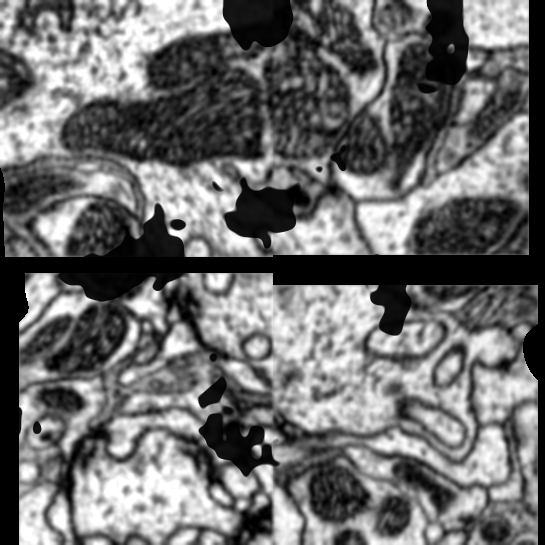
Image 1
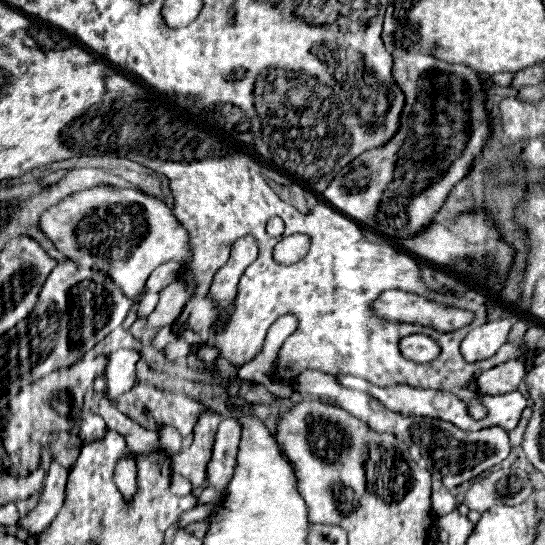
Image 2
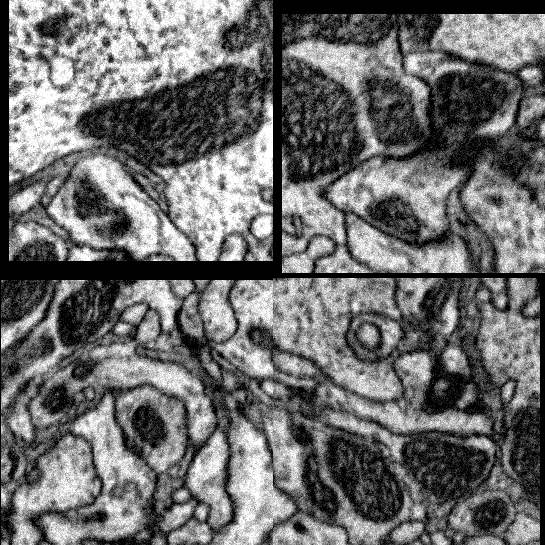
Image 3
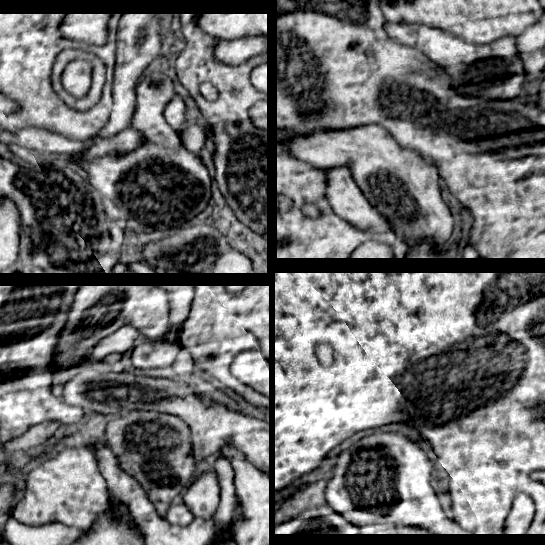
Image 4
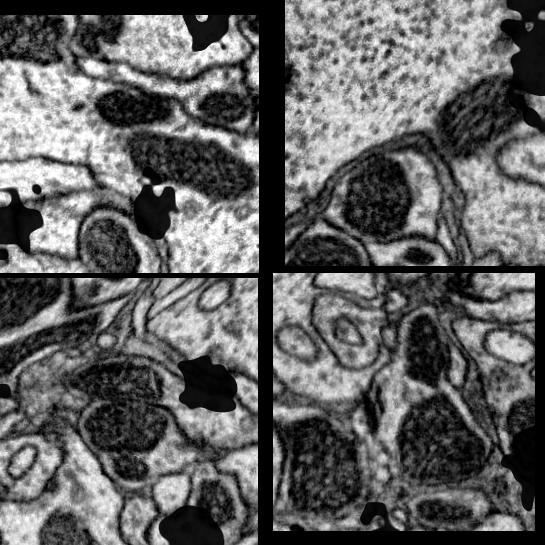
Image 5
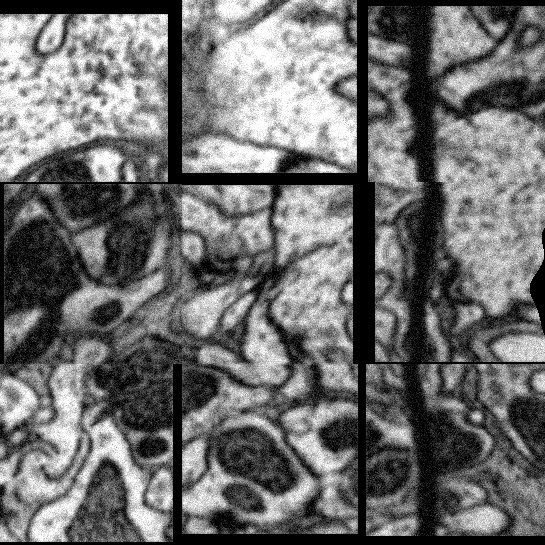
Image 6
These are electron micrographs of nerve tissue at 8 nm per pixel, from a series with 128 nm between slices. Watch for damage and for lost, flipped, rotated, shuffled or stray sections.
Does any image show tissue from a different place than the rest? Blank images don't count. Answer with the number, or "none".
none

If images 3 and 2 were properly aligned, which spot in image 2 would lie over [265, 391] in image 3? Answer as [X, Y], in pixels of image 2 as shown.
[260, 382]

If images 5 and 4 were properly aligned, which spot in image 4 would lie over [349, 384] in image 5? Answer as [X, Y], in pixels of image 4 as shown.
[74, 139]

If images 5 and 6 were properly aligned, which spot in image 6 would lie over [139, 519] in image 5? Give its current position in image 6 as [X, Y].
[162, 485]

